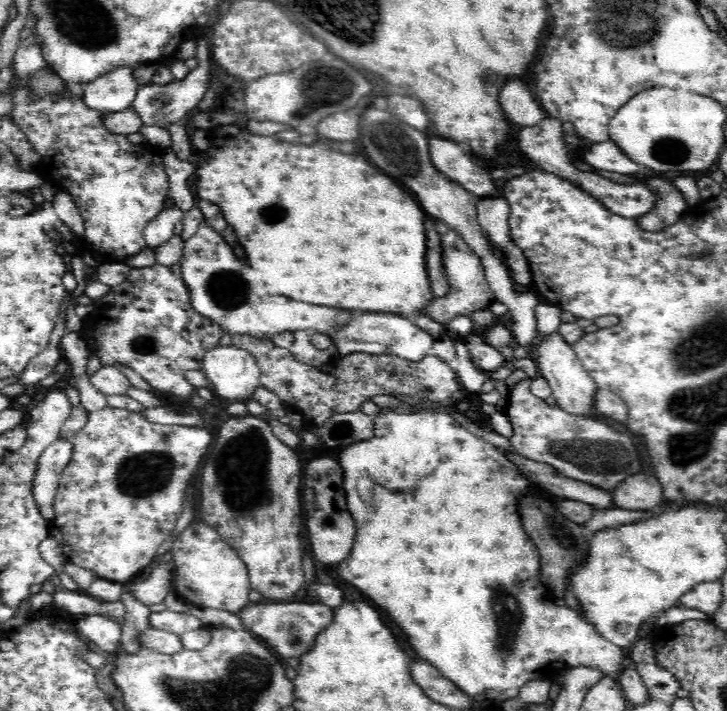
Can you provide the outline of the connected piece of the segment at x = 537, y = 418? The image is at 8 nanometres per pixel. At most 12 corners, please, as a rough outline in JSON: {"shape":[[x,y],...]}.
{"shape":[[530,391],[503,411],[516,453],[614,490],[640,472],[630,436]]}

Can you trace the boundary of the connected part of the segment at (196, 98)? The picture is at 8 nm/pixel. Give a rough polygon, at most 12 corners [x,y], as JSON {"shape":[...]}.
{"shape":[[204,28],[198,64],[182,80],[138,88],[130,107],[145,126],[168,128],[204,98],[215,71]]}

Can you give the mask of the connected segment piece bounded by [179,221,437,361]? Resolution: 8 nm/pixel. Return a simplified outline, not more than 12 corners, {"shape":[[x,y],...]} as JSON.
{"shape":[[204,221],[179,263],[194,310],[230,335],[314,331],[338,357],[422,360],[437,341],[402,315],[266,292]]}

